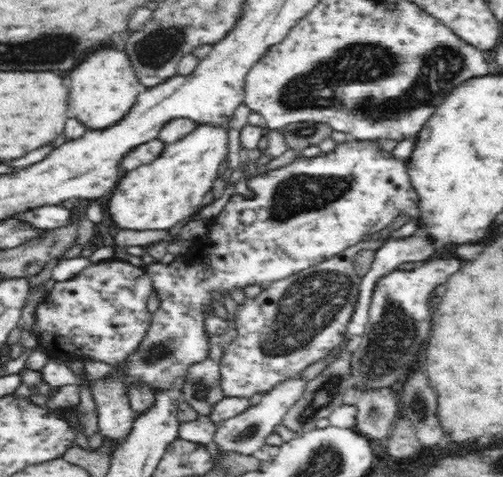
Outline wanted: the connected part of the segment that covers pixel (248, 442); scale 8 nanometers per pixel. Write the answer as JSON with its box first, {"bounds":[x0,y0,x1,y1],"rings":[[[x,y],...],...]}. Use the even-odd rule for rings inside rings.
{"bounds":[214,374,307,456],"rings":[[[300,374],[289,377],[263,394],[258,404],[250,406],[239,416],[233,416],[218,424],[214,441],[217,448],[223,452],[221,456],[225,456],[227,452],[239,452],[245,456],[255,455],[266,444],[266,438],[282,425],[282,418],[287,414],[287,410],[301,400],[306,392],[306,385],[307,381]]]}

